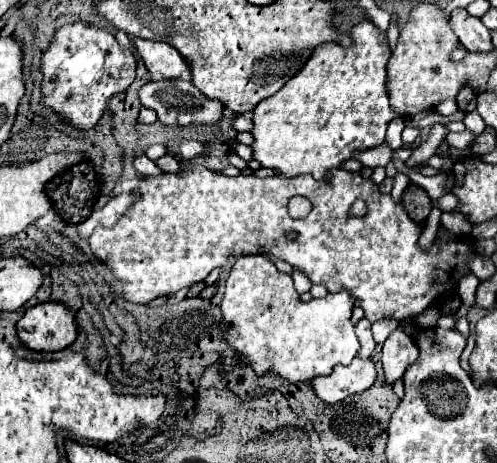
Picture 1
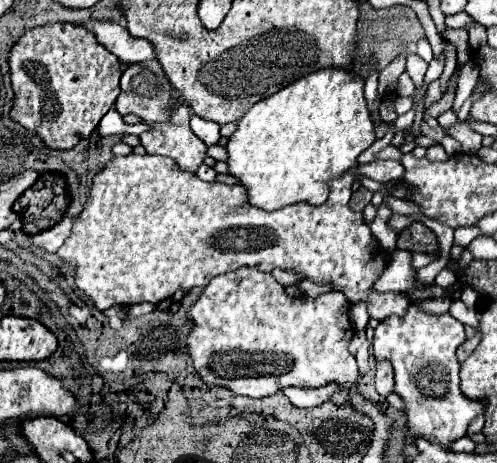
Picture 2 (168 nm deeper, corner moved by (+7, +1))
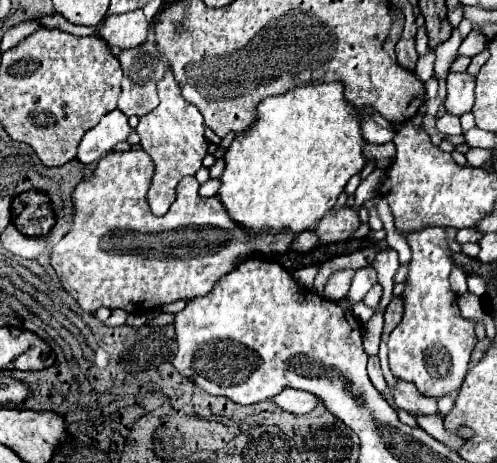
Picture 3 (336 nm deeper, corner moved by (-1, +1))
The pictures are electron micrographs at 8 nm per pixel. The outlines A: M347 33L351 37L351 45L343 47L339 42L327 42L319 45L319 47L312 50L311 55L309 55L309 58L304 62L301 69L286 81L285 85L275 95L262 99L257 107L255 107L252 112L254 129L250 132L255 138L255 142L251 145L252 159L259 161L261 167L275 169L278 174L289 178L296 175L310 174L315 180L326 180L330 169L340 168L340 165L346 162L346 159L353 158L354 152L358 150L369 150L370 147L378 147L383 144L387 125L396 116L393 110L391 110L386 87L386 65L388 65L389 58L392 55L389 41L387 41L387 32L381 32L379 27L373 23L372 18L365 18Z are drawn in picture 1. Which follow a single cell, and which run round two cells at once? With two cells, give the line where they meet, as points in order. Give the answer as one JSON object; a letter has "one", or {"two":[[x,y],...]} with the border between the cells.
{"A":"one"}

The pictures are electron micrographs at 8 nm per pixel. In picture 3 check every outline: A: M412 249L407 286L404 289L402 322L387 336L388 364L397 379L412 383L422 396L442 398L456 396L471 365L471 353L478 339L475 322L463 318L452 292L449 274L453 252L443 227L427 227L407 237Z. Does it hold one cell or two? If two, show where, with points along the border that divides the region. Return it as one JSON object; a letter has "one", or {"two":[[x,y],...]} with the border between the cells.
{"A":"one"}

